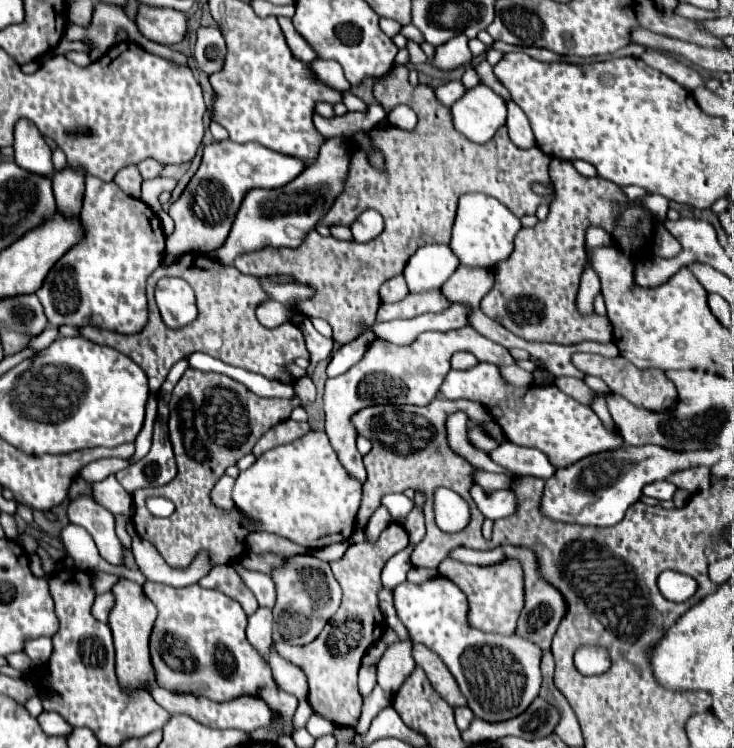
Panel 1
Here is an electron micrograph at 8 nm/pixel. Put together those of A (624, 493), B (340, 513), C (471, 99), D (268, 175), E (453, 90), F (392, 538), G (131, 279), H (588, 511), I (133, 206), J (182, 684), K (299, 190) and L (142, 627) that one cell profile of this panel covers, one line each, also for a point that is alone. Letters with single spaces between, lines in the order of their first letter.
A H
B
C
D
E
F
G I
J
K
L

